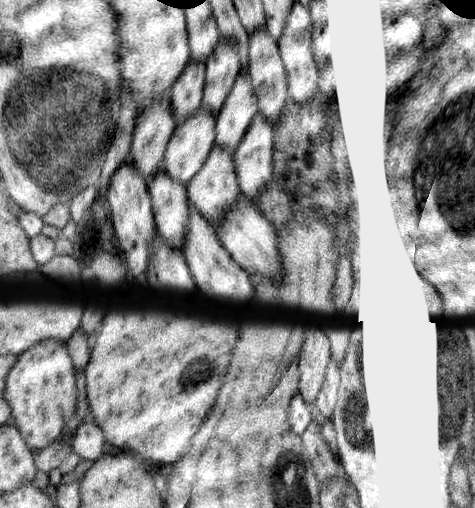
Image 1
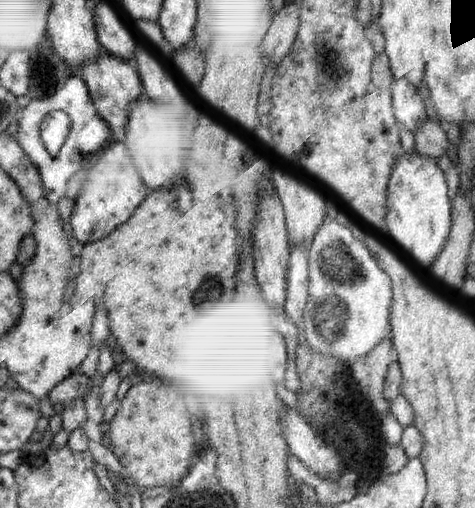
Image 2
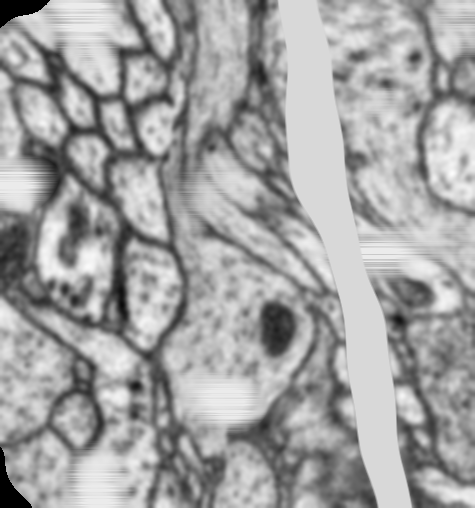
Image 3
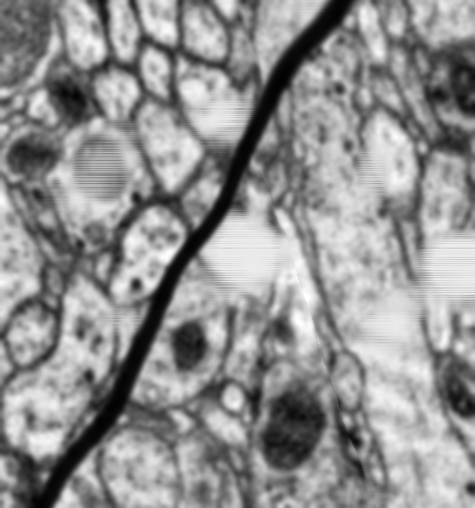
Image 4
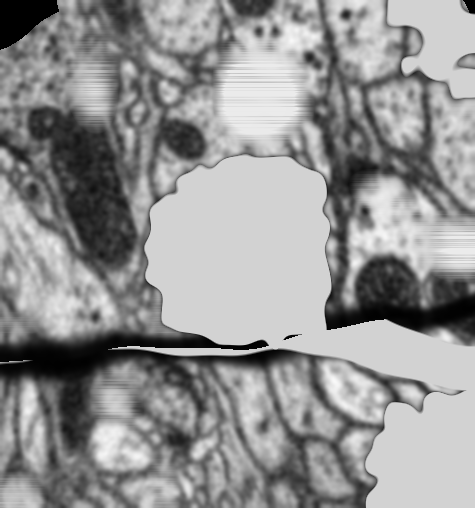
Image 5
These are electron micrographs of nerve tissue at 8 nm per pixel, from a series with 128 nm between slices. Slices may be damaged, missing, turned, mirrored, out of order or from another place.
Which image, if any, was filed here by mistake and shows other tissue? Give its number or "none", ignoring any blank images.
none

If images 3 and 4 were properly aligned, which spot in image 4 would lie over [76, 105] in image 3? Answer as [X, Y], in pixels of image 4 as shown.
[133, 59]

